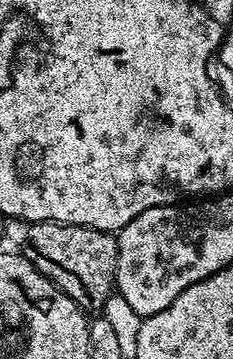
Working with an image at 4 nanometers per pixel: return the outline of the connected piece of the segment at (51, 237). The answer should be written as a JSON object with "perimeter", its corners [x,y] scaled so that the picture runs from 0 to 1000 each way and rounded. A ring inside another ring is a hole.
{"perimeter":[[[137,618],[112,641],[116,666],[90,685],[90,705],[356,866],[438,866],[425,861],[455,847],[459,827],[485,819],[494,794],[511,688],[498,655],[455,641],[300,630],[275,618]]]}

